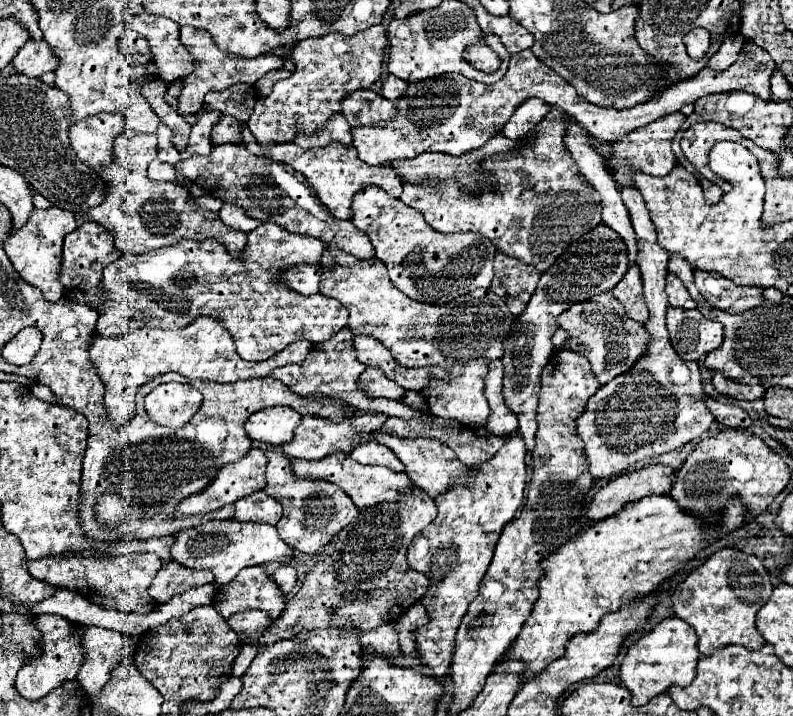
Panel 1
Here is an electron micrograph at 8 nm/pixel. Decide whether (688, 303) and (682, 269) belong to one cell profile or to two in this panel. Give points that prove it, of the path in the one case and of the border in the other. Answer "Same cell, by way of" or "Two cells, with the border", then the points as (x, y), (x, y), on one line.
Two cells, with the border (668, 272), (673, 272), (677, 277), (679, 277), (679, 279), (685, 284), (687, 291), (691, 294), (691, 297), (694, 299)

